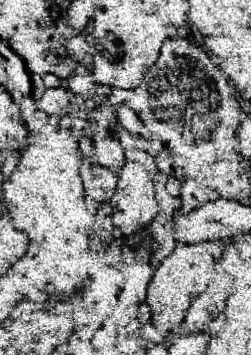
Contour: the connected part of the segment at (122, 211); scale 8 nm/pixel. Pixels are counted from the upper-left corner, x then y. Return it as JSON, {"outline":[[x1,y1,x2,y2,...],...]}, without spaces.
{"outline":[[128,162,124,170,118,170,118,186,112,196,112,204,114,206,112,206,110,218,112,218,116,234,130,234,132,230,142,228,154,220,154,216,158,214,156,198,154,198,154,182,150,174,144,170,144,166,136,162]]}

